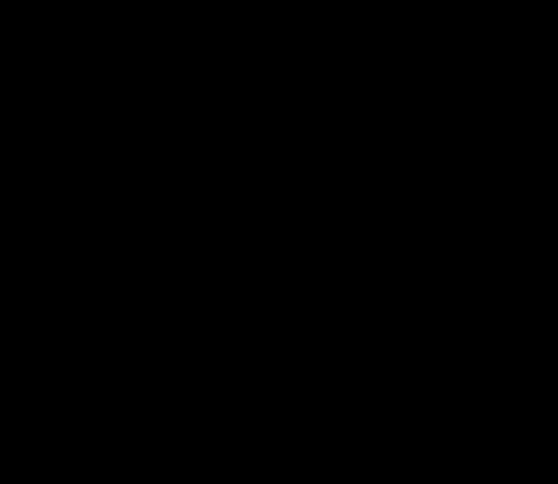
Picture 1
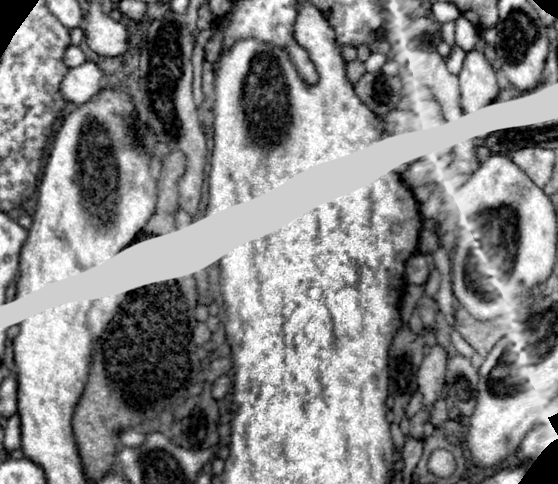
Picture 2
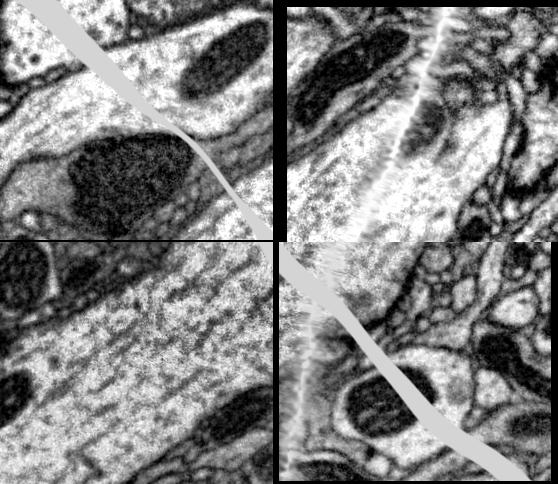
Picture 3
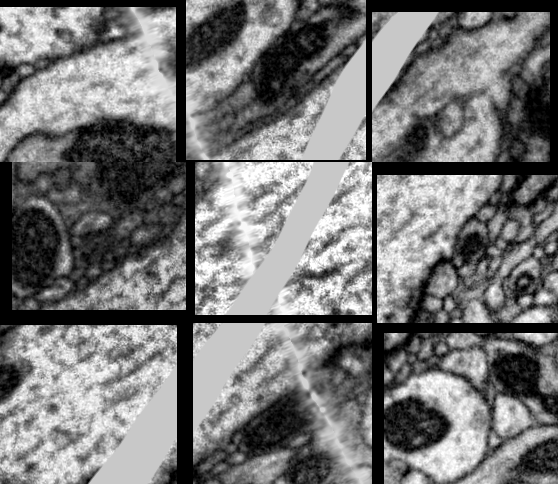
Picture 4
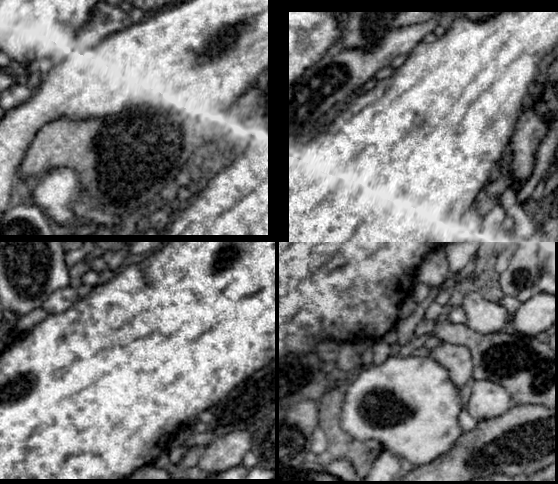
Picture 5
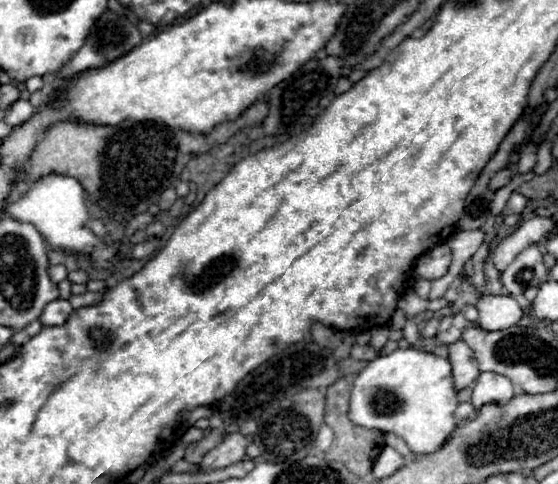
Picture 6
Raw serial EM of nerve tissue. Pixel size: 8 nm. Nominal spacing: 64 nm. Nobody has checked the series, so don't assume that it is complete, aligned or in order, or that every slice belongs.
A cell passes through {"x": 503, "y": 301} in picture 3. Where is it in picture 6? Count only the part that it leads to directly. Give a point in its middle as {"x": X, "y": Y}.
{"x": 555, "y": 300}

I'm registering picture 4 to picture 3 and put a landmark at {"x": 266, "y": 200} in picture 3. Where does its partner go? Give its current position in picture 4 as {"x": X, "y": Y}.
{"x": 265, "y": 173}

